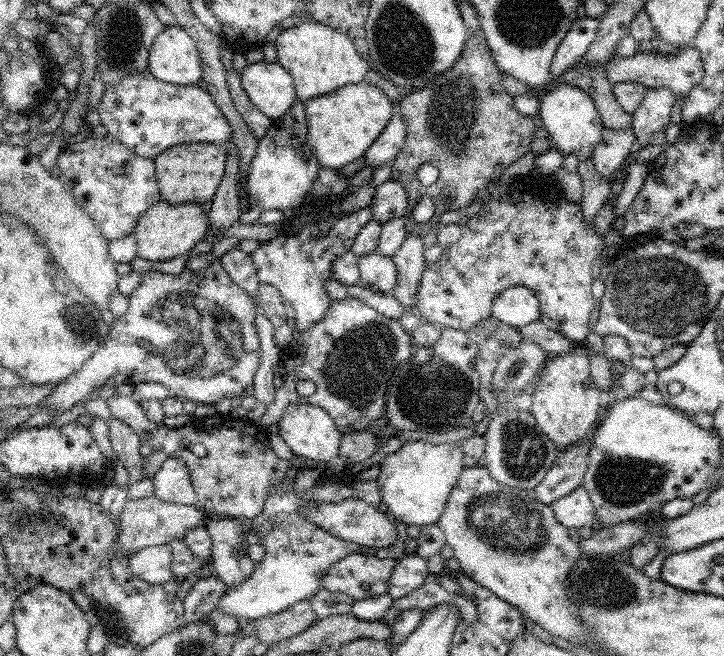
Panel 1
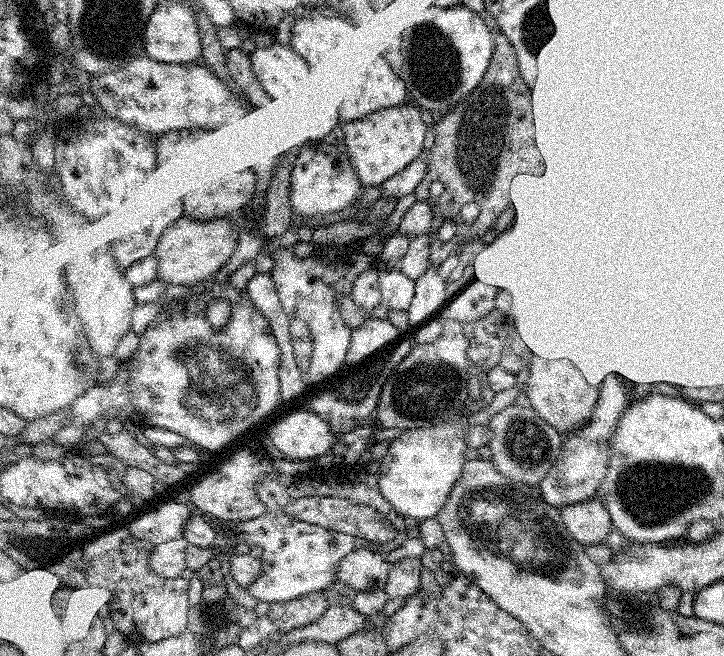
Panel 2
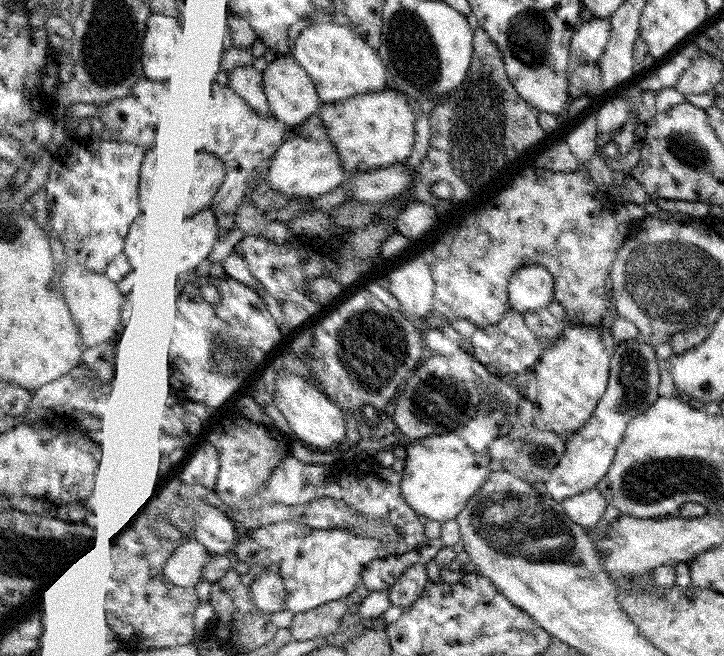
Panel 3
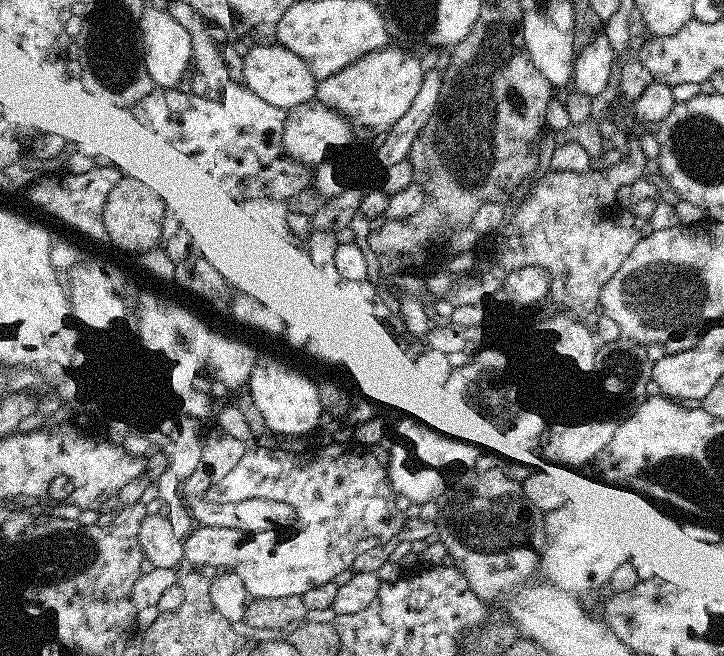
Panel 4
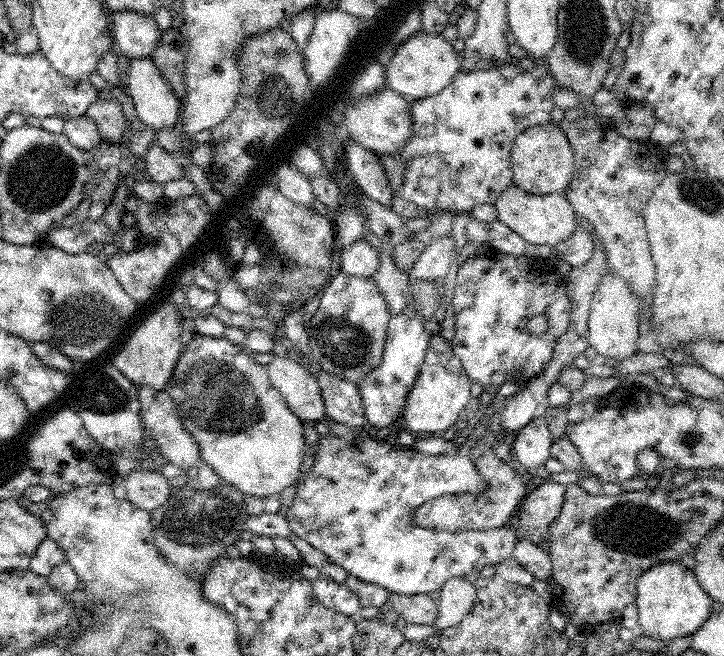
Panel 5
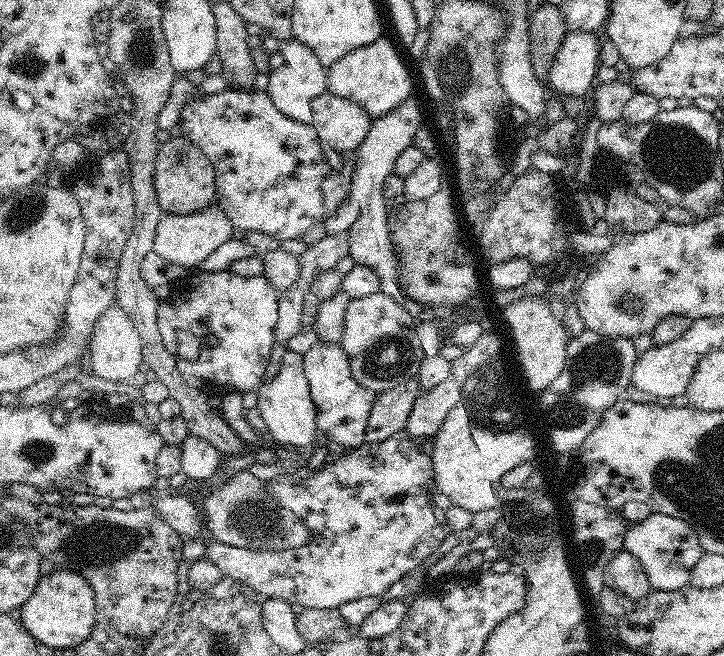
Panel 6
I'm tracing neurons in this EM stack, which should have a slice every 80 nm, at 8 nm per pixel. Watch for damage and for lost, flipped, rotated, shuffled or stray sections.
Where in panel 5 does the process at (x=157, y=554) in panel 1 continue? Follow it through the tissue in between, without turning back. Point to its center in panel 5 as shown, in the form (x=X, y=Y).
(x=526, y=555)

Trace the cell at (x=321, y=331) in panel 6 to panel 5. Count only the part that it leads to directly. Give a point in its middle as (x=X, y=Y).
(x=392, y=285)

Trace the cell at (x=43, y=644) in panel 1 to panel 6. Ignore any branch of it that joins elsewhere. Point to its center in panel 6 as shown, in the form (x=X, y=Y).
(x=62, y=614)

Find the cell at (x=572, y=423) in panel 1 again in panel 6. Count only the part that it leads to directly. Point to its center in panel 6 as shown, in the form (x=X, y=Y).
(x=531, y=348)

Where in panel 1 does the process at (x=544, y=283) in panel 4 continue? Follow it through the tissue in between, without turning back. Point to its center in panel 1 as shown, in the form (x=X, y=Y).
(x=518, y=306)

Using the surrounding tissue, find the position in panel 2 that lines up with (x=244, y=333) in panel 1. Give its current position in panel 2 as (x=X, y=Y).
(x=268, y=381)

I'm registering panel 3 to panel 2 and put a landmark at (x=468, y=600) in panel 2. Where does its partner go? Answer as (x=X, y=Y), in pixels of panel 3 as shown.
(x=478, y=594)

